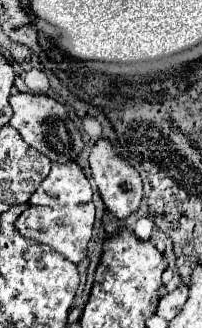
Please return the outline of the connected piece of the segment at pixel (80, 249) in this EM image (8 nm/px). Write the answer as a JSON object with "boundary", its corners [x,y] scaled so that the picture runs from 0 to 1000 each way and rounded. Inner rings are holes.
{"boundary":[[[406,622],[356,640],[267,640],[248,628],[139,628],[79,671],[79,701],[158,726],[198,744],[238,744],[307,780],[327,780],[347,799],[406,799],[426,787],[436,738],[455,726],[455,689],[465,689],[465,622]]]}

